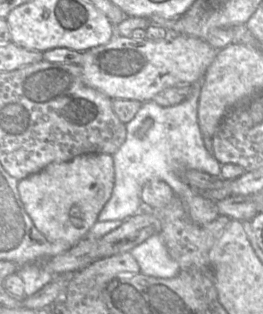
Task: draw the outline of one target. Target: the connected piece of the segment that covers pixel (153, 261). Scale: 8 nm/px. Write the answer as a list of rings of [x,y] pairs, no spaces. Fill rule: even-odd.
[[[159,234],[149,237],[129,252],[143,275],[172,278],[180,271],[179,264],[171,258]]]

